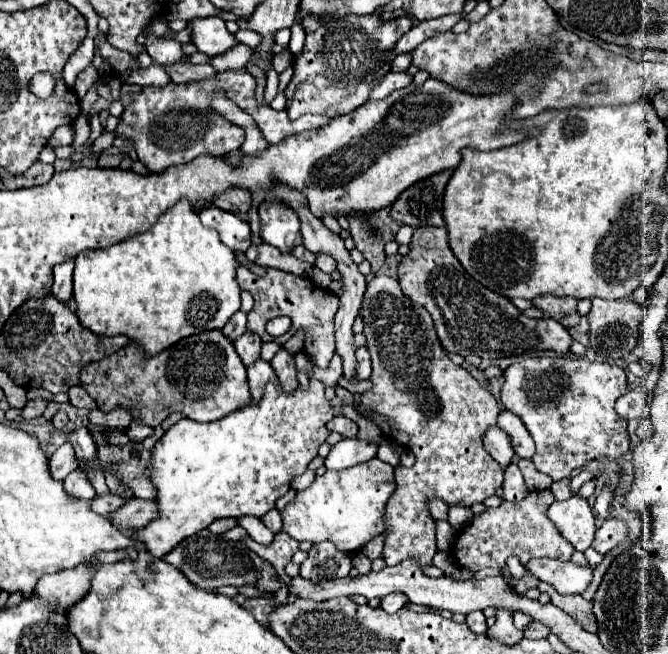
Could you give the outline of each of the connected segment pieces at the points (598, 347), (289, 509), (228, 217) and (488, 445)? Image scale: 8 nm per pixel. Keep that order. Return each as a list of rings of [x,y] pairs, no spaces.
[[[593,298],[591,300],[591,312],[589,312],[589,338],[591,338],[591,348],[601,354],[603,358],[625,358],[637,338],[639,338],[639,322],[645,318],[645,308],[637,304],[635,300],[603,300],[603,298]]]
[[[379,458],[339,472],[327,470],[323,476],[317,476],[307,490],[297,492],[295,500],[281,510],[283,530],[297,542],[307,540],[315,544],[329,540],[345,554],[357,552],[385,528],[385,506],[393,490],[393,466],[381,462]]]
[[[209,206],[209,208],[203,208],[199,212],[199,216],[201,216],[203,226],[217,230],[221,236],[221,242],[227,244],[229,248],[245,252],[251,246],[249,222],[239,218],[237,214]]]
[[[489,426],[485,430],[483,444],[485,444],[485,450],[501,464],[501,468],[505,468],[509,464],[509,460],[515,458],[515,452],[513,452],[513,446],[511,446],[511,438],[499,426]]]

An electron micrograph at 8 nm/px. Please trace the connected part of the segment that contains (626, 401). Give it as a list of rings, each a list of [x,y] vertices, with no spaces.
[[[635,388],[635,390],[629,390],[625,392],[617,404],[615,404],[615,410],[619,416],[623,416],[625,420],[633,420],[633,418],[641,418],[645,414],[645,390],[641,388]]]

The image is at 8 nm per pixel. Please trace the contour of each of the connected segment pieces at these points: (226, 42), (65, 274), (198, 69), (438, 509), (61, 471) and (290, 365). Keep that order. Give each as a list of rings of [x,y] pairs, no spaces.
[[[201,18],[193,20],[193,44],[199,52],[205,52],[207,56],[221,56],[227,50],[239,46],[239,40],[235,34],[231,34],[225,28],[225,22],[221,18]]]
[[[67,260],[67,264],[59,264],[53,268],[53,286],[51,292],[61,298],[61,300],[69,300],[73,294],[73,260]]]
[[[173,64],[173,68],[169,68],[169,76],[175,84],[189,84],[189,82],[199,82],[199,80],[207,80],[217,76],[217,70],[211,64]]]
[[[431,498],[429,500],[429,512],[431,512],[431,516],[435,520],[445,520],[447,518],[447,508],[449,506],[443,500],[439,500],[439,498]]]
[[[65,442],[63,446],[59,446],[51,456],[49,456],[49,466],[53,472],[53,478],[63,480],[71,470],[75,470],[77,464],[77,456],[73,452],[73,446],[69,442]]]
[[[281,348],[281,350],[273,356],[271,366],[273,366],[273,370],[275,370],[279,382],[283,384],[283,388],[285,388],[287,392],[293,392],[293,388],[297,388],[297,378],[295,378],[295,374],[297,374],[295,356],[293,356],[289,350]]]

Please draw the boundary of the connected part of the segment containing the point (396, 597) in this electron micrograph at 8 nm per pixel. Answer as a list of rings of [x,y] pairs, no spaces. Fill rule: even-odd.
[[[389,594],[389,596],[381,598],[381,608],[385,608],[385,612],[389,612],[389,614],[401,610],[405,604],[407,604],[405,594]]]

